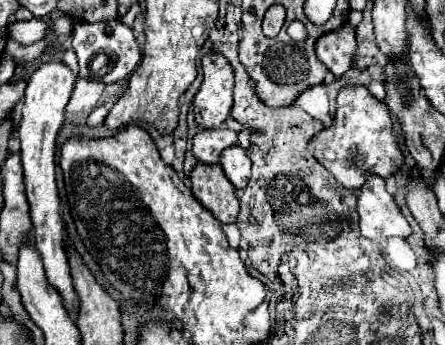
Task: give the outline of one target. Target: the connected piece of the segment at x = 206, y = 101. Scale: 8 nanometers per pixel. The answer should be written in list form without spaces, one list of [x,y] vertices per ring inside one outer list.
[[[205,53],[201,59],[203,83],[193,99],[195,121],[201,129],[225,123],[233,105],[233,69],[221,53]]]

